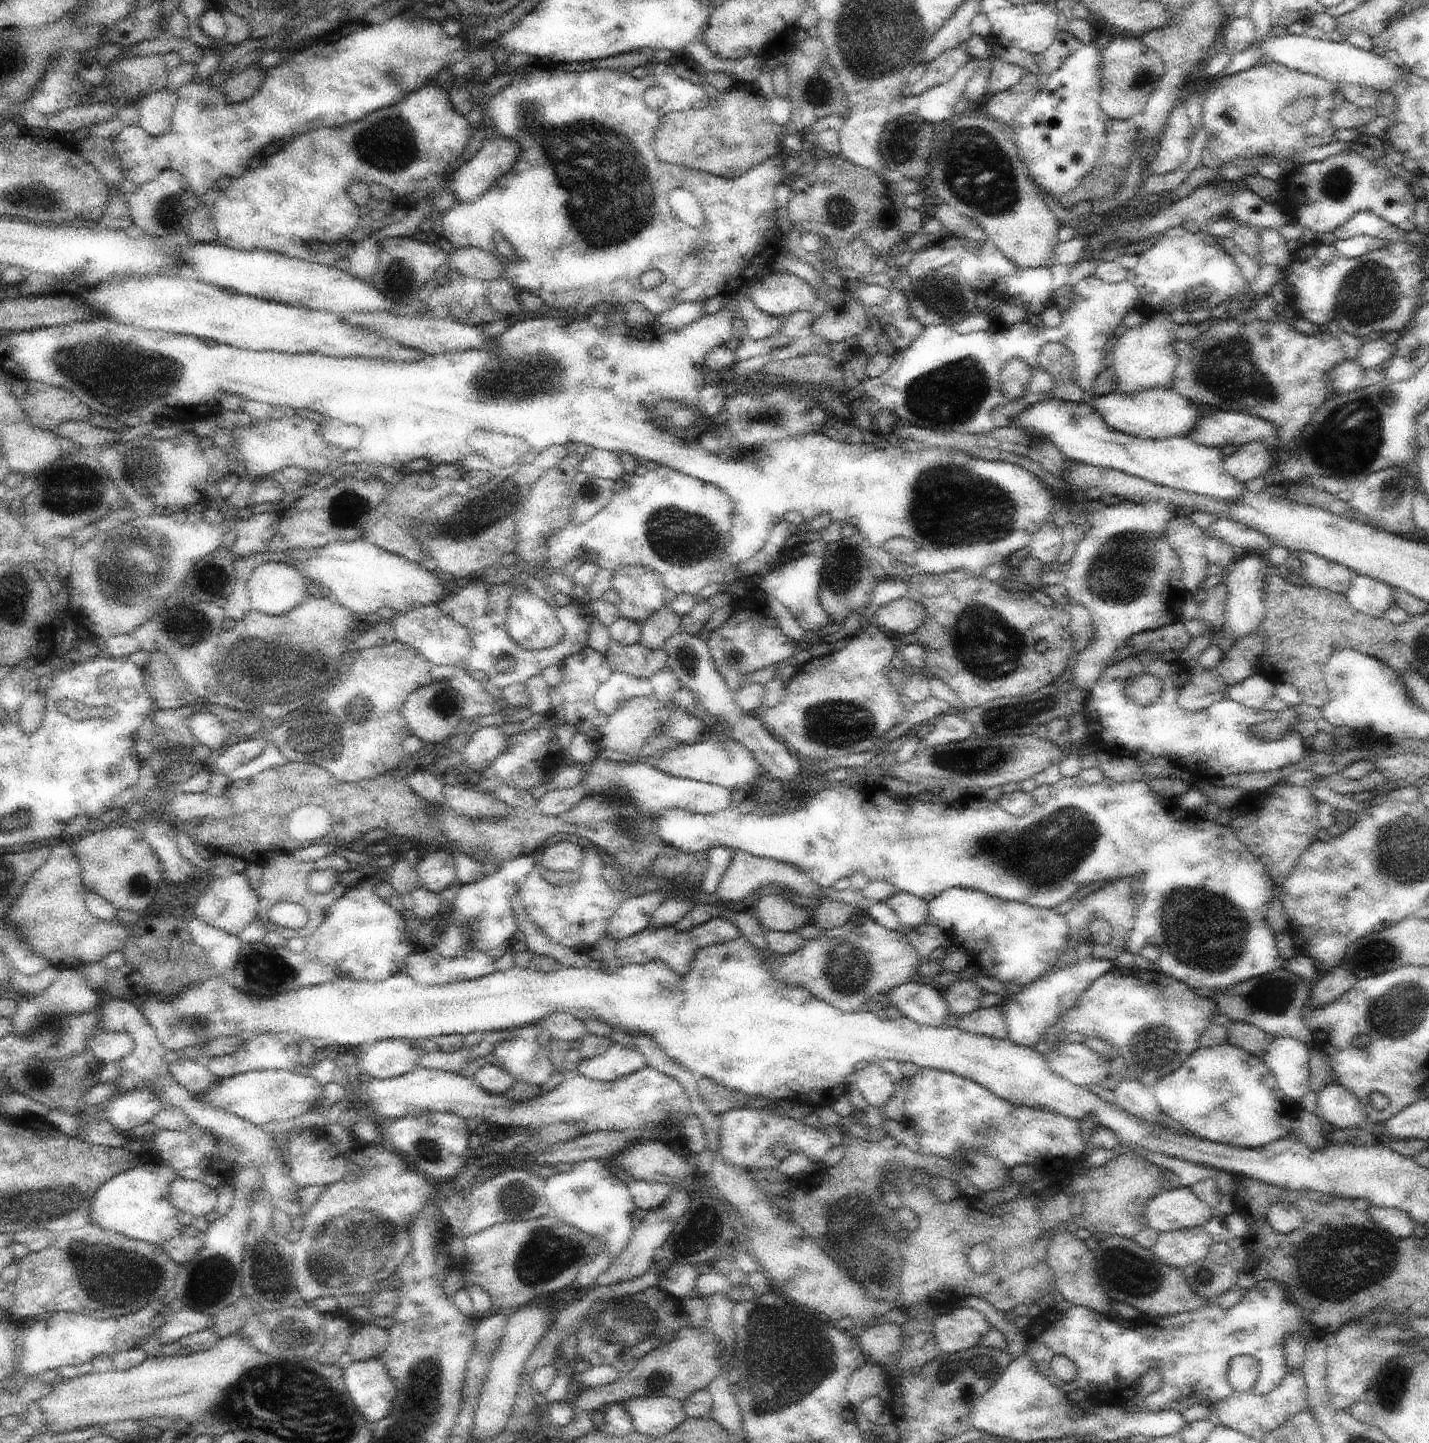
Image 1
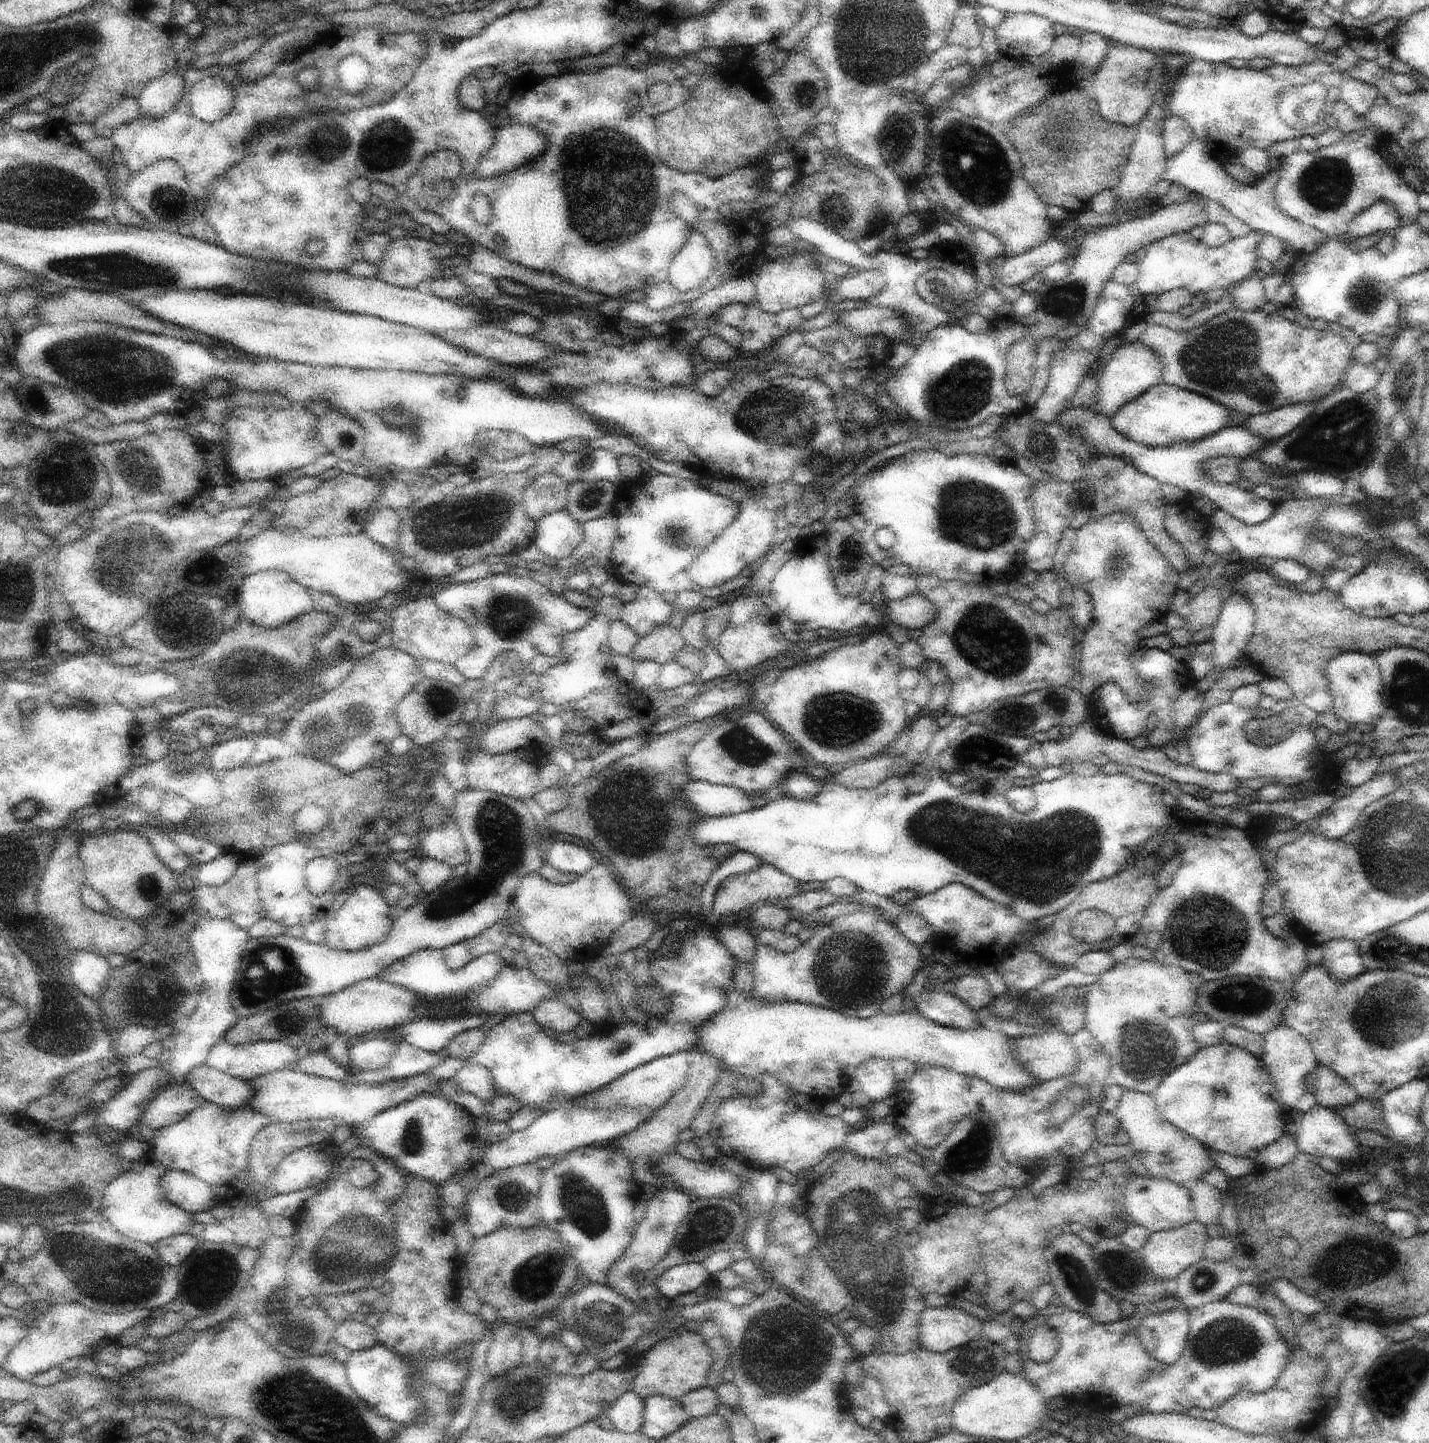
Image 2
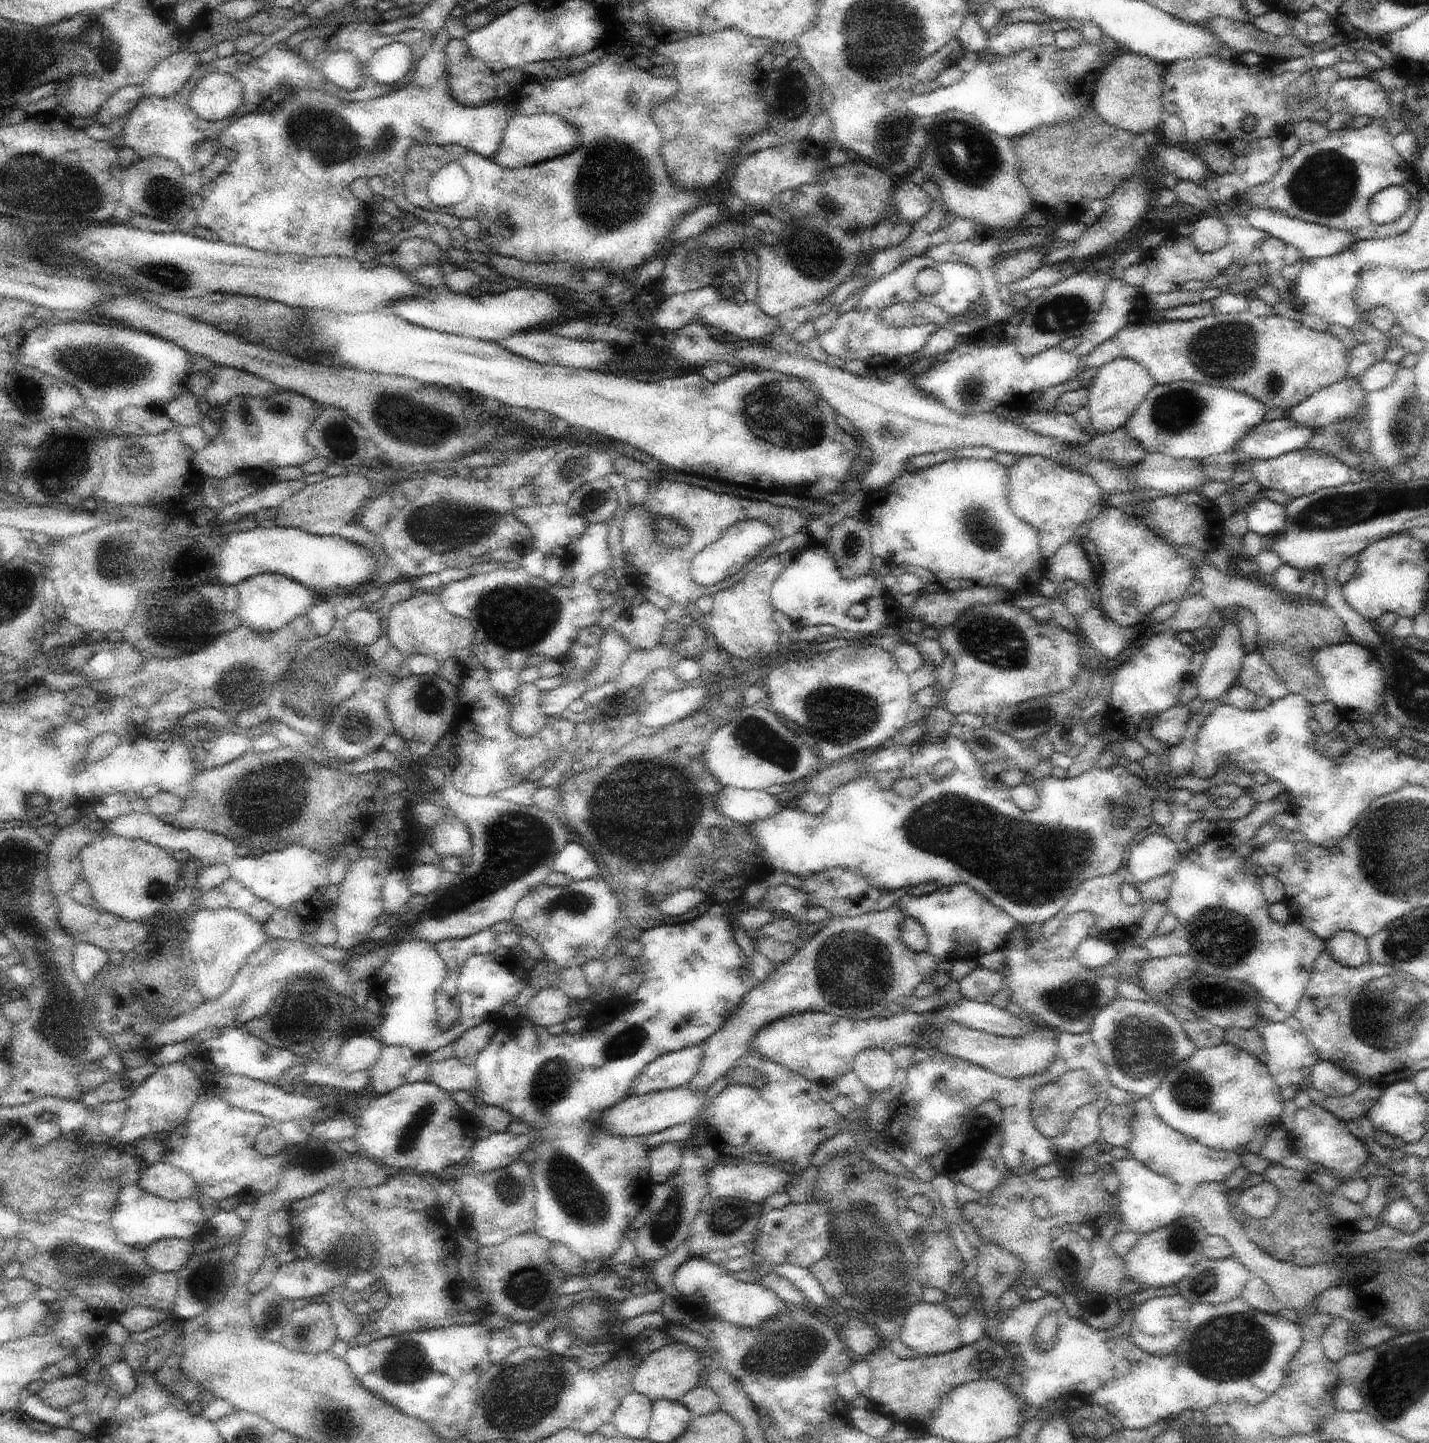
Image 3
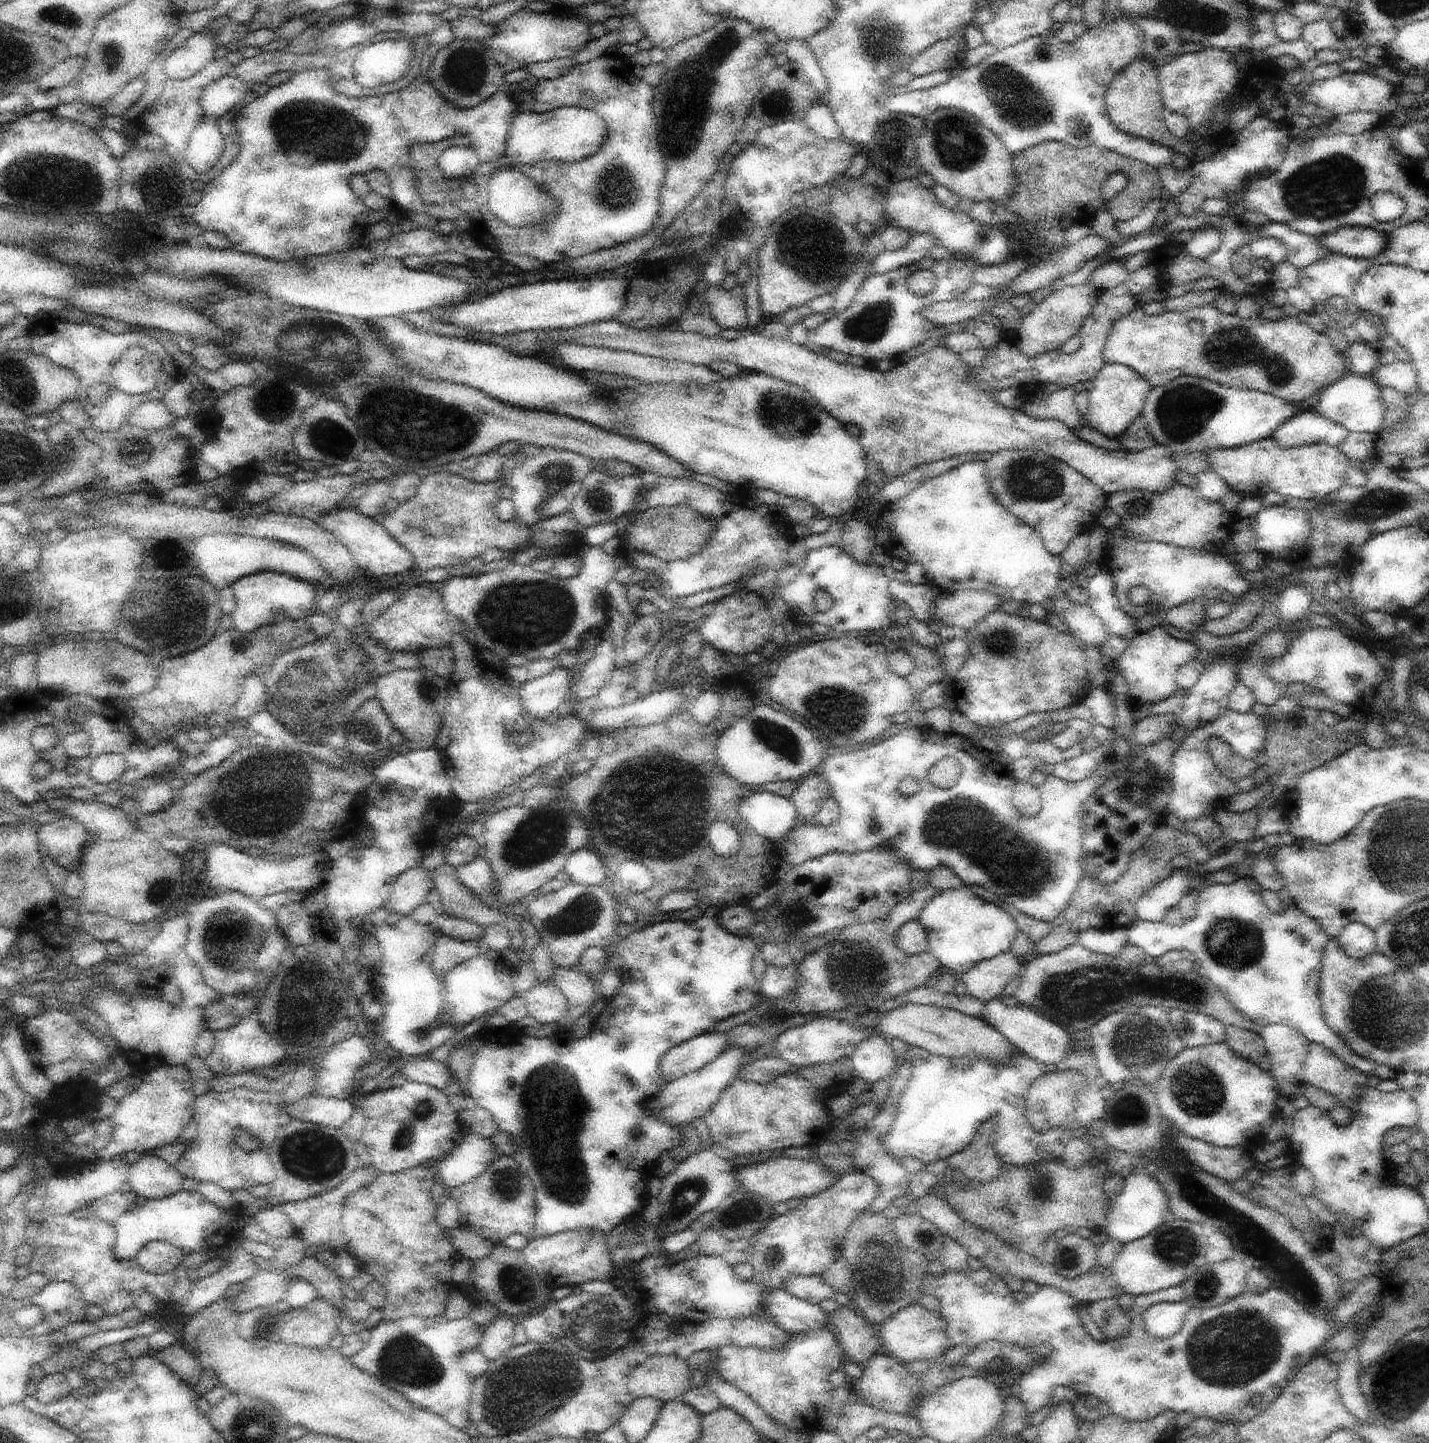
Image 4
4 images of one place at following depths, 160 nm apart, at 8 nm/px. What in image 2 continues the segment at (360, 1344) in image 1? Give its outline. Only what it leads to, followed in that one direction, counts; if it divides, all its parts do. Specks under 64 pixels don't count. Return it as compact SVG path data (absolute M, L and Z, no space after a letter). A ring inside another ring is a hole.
M350 1316L337 1324L334 1339L350 1352L366 1350L378 1344L376 1329L365 1322L359 1323Z

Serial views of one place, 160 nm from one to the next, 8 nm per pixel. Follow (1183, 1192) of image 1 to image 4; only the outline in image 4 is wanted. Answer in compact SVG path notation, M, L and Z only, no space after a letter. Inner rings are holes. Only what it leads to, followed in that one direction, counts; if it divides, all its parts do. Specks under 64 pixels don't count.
M1138 1169L1125 1179L1118 1198L1112 1202L1112 1206L1109 1206L1108 1216L1106 1216L1108 1224L1104 1232L1126 1245L1148 1236L1172 1217L1170 1200L1164 1186L1156 1178L1152 1178L1148 1172Z

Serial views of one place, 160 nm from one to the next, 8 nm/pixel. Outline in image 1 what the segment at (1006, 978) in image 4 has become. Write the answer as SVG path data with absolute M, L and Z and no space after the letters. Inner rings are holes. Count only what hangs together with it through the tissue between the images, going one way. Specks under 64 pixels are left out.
M970 980L954 981L944 995L949 1012L953 1018L970 1014L980 1008L980 1000L986 994L982 988Z

